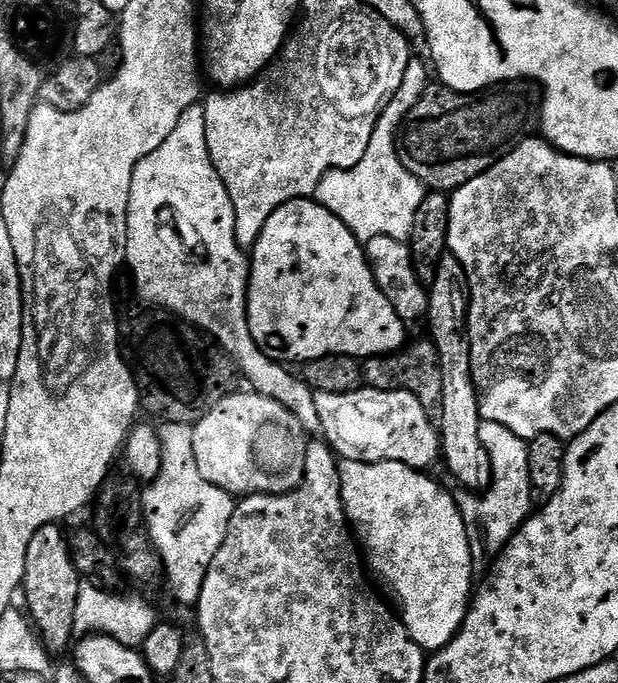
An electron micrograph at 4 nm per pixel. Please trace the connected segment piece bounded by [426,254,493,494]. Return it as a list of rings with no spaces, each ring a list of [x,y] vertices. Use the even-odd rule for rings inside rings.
[[[446,254],[440,260],[436,281],[430,285],[428,294],[428,315],[426,325],[432,333],[430,339],[436,345],[436,353],[440,356],[440,369],[444,375],[444,403],[442,413],[444,417],[438,420],[438,431],[442,445],[443,463],[448,463],[452,476],[464,488],[469,488],[475,494],[483,493],[492,487],[492,460],[486,454],[480,437],[480,403],[476,397],[476,383],[472,380],[472,343],[468,341],[468,301],[470,293],[468,290],[468,276],[464,268],[458,262],[458,258]]]

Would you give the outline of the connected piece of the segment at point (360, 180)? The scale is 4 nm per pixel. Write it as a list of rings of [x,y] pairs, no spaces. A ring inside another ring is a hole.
[[[413,58],[408,63],[406,78],[398,94],[388,101],[376,129],[370,138],[370,146],[362,158],[352,168],[327,172],[318,186],[315,199],[330,214],[334,214],[362,242],[374,238],[392,238],[407,241],[416,229],[424,207],[426,189],[406,166],[402,166],[398,151],[398,133],[408,111],[420,100],[424,89],[429,87],[428,72],[420,58]]]

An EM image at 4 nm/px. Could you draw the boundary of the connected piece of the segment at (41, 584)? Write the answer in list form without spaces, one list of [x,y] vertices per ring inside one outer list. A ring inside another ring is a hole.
[[[48,524],[30,542],[26,574],[22,585],[22,600],[28,603],[27,615],[49,653],[64,652],[73,647],[72,635],[78,629],[76,607],[80,601],[82,577],[72,561],[66,536],[54,524]]]

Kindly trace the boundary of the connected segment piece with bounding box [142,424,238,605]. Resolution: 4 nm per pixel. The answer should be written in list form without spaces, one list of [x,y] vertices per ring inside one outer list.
[[[164,424],[159,429],[160,441],[164,450],[160,473],[155,480],[143,489],[144,508],[148,511],[148,525],[146,531],[152,537],[152,545],[160,551],[164,563],[167,587],[172,587],[172,592],[184,604],[195,605],[200,599],[204,579],[208,574],[208,567],[214,562],[218,550],[224,545],[224,539],[230,526],[230,518],[237,515],[237,501],[229,492],[224,492],[218,486],[206,482],[202,478],[202,470],[198,470],[198,462],[194,458],[193,425],[190,424]]]

